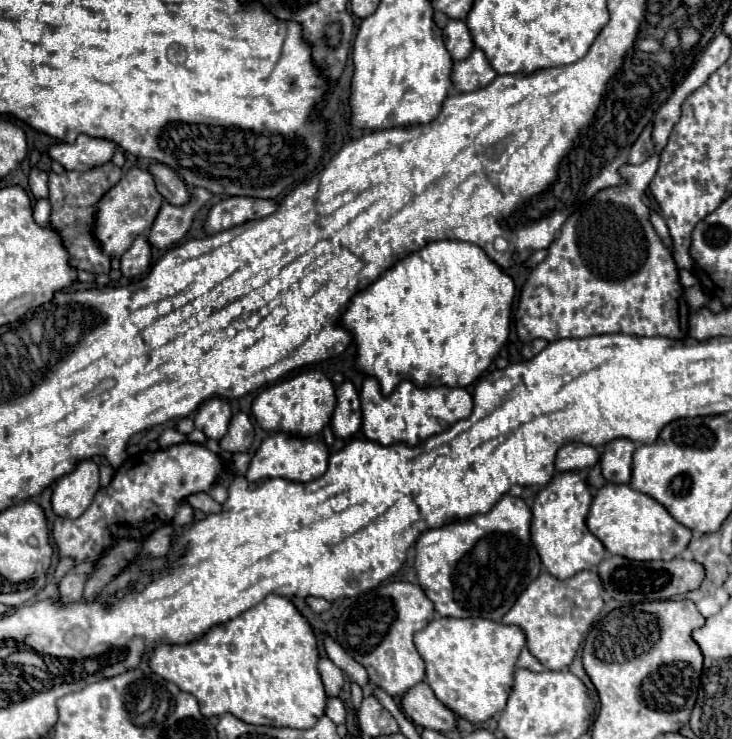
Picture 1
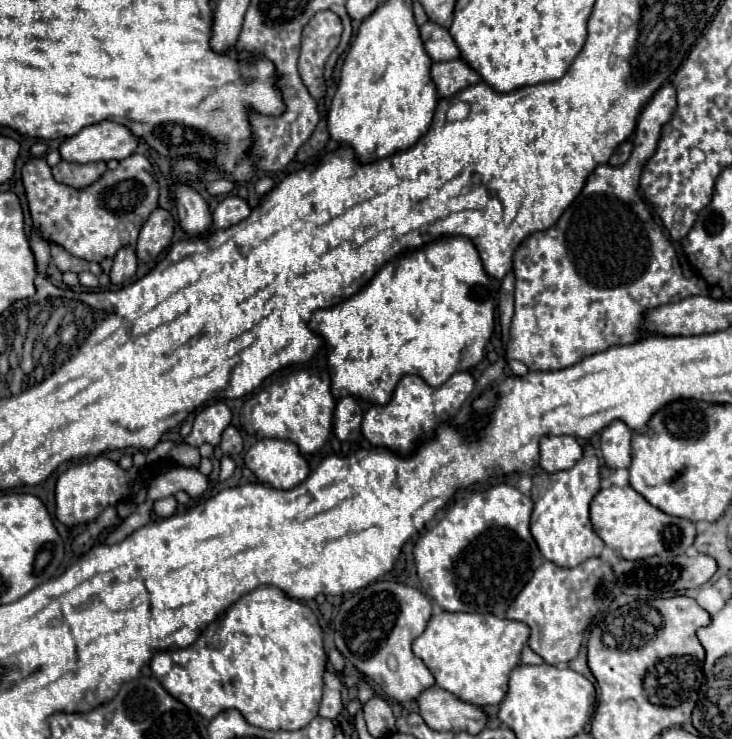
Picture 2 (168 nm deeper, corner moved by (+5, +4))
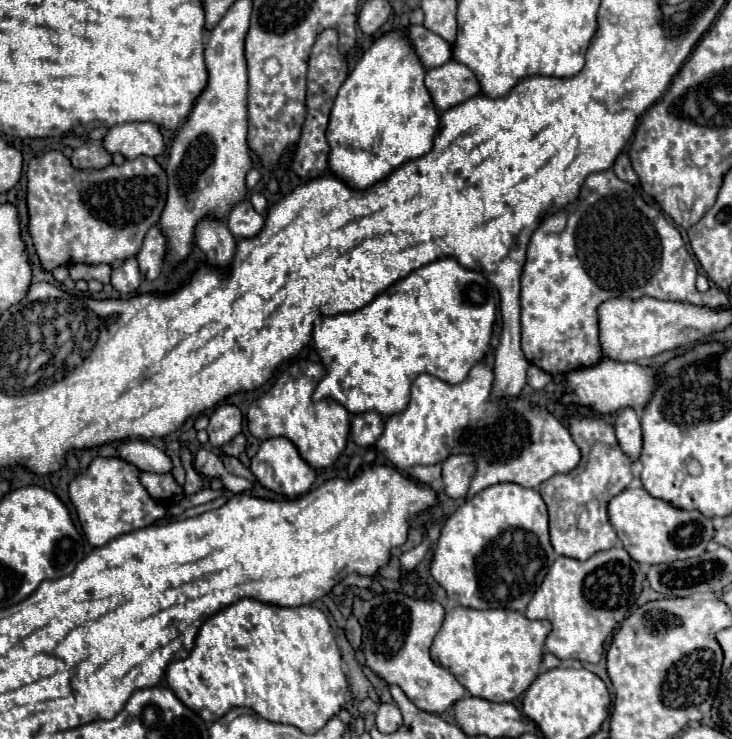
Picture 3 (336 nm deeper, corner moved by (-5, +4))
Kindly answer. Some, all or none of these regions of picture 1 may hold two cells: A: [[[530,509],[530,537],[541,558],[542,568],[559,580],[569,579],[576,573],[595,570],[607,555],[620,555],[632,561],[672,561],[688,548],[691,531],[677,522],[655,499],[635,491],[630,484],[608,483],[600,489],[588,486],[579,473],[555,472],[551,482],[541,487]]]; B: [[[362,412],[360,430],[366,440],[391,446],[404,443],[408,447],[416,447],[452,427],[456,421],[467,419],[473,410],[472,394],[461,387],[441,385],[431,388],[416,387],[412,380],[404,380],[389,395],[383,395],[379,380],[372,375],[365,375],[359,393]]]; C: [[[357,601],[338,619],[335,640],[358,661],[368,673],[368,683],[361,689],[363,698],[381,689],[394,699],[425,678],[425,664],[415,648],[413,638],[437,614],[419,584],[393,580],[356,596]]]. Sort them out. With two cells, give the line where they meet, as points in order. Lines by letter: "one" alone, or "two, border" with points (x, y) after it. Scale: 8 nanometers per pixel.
A: two, border (589, 486), (587, 489), (591, 501), (585, 523), (607, 554)
B: one
C: one

